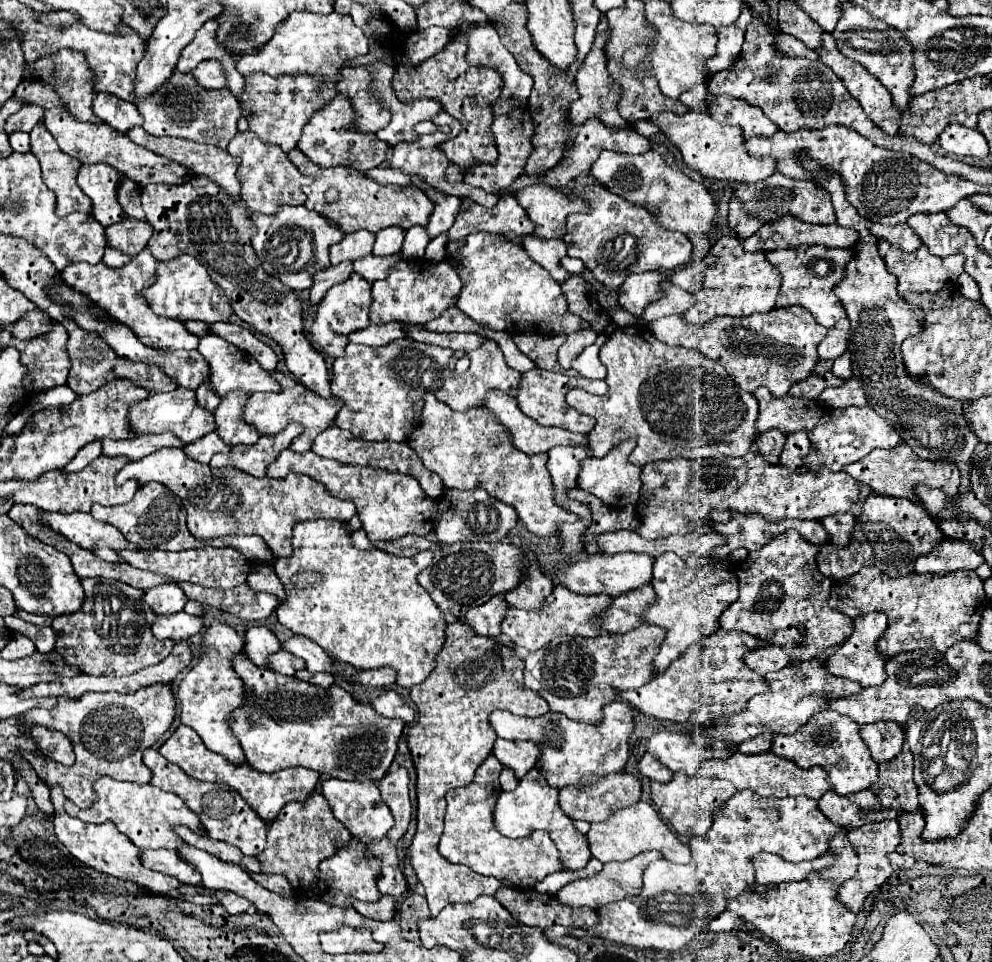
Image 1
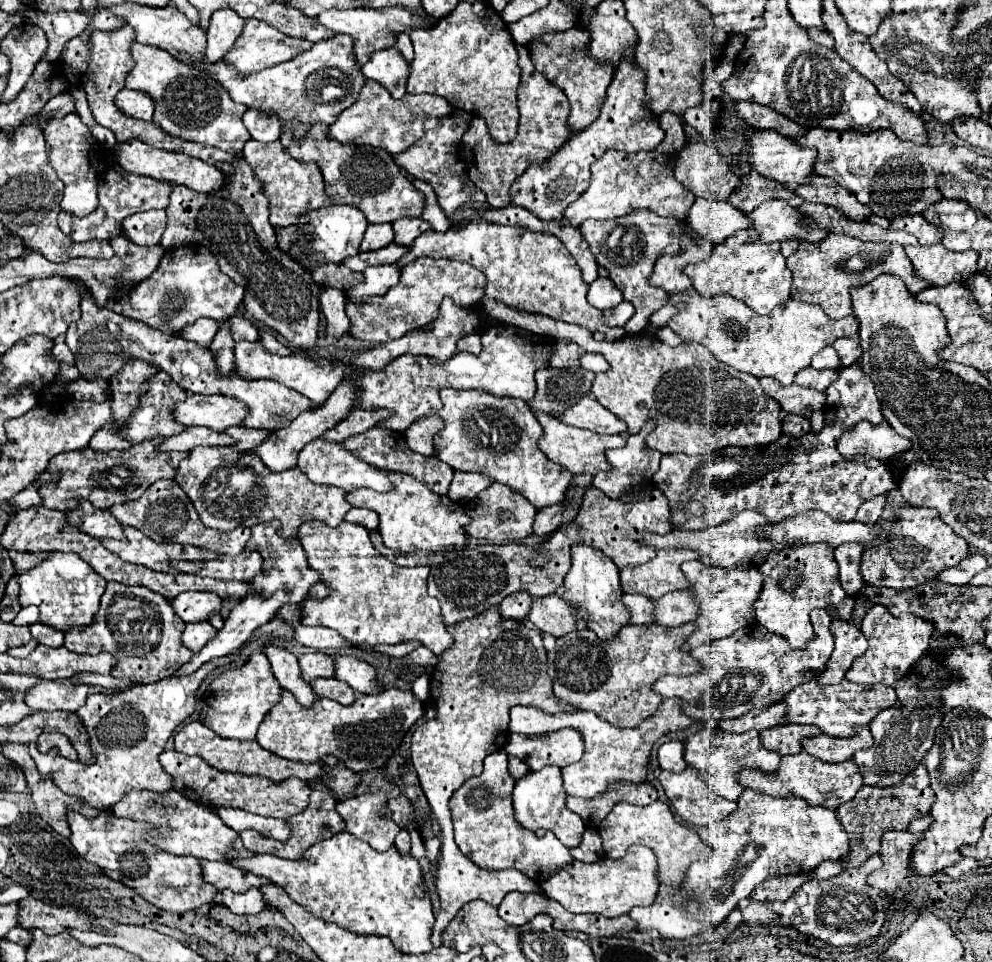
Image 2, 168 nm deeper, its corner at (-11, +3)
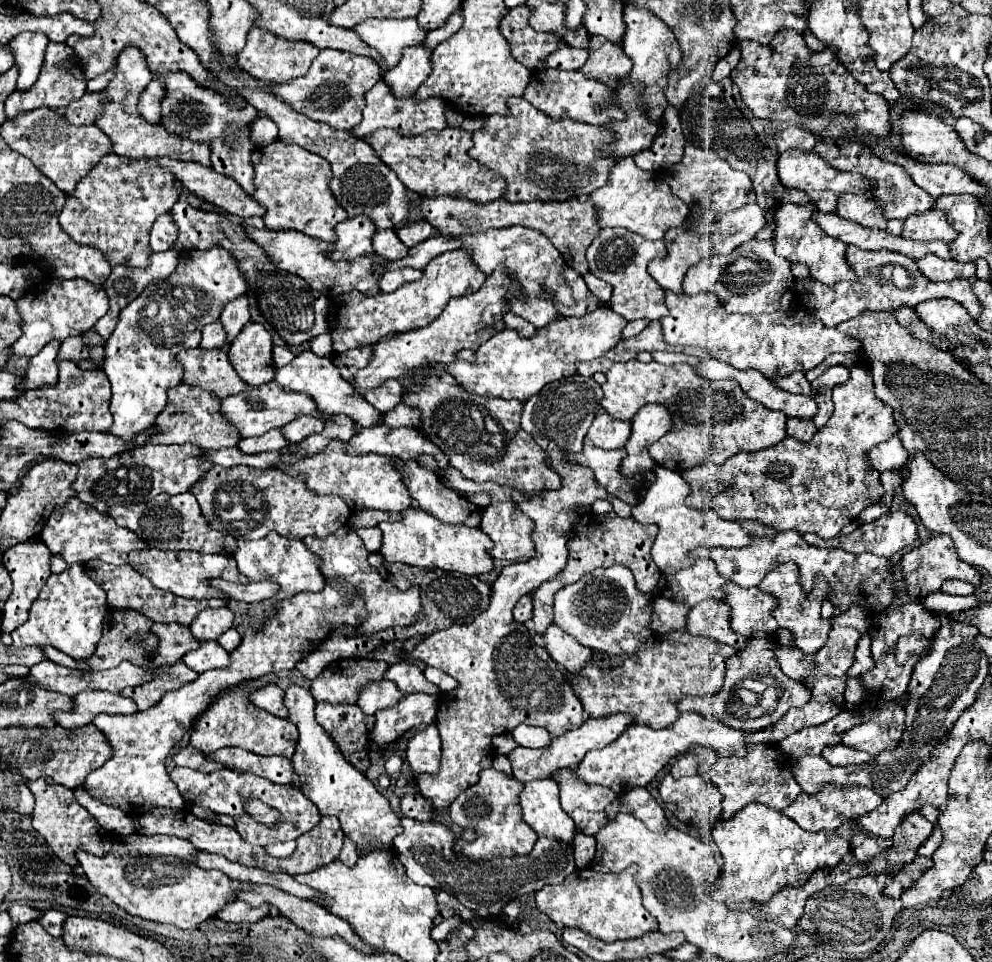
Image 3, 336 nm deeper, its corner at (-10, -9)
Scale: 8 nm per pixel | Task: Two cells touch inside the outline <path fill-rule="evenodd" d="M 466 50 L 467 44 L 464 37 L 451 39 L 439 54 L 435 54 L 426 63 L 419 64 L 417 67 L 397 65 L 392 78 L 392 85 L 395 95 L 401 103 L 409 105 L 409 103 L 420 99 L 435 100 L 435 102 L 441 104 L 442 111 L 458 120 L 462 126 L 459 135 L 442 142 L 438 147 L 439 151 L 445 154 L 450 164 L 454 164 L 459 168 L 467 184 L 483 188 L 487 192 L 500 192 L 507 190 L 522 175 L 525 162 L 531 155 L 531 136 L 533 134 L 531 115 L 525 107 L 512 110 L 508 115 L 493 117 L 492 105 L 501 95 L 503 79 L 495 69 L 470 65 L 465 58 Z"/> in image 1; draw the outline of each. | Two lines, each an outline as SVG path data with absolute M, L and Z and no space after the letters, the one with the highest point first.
M462 36L456 37L426 63L417 67L397 65L392 78L395 95L401 103L409 105L420 99L435 100L441 104L442 111L461 123L459 135L442 142L438 148L463 175L470 169L488 167L498 160L498 151L491 132L494 122L492 105L501 95L503 86L503 79L495 69L470 65L465 58L466 50L466 39Z
M525 107L512 110L508 115L494 117L491 132L498 151L497 162L488 167L470 169L467 174L464 174L464 181L473 187L483 188L487 192L500 192L507 190L522 175L525 162L531 155L533 134L531 115Z

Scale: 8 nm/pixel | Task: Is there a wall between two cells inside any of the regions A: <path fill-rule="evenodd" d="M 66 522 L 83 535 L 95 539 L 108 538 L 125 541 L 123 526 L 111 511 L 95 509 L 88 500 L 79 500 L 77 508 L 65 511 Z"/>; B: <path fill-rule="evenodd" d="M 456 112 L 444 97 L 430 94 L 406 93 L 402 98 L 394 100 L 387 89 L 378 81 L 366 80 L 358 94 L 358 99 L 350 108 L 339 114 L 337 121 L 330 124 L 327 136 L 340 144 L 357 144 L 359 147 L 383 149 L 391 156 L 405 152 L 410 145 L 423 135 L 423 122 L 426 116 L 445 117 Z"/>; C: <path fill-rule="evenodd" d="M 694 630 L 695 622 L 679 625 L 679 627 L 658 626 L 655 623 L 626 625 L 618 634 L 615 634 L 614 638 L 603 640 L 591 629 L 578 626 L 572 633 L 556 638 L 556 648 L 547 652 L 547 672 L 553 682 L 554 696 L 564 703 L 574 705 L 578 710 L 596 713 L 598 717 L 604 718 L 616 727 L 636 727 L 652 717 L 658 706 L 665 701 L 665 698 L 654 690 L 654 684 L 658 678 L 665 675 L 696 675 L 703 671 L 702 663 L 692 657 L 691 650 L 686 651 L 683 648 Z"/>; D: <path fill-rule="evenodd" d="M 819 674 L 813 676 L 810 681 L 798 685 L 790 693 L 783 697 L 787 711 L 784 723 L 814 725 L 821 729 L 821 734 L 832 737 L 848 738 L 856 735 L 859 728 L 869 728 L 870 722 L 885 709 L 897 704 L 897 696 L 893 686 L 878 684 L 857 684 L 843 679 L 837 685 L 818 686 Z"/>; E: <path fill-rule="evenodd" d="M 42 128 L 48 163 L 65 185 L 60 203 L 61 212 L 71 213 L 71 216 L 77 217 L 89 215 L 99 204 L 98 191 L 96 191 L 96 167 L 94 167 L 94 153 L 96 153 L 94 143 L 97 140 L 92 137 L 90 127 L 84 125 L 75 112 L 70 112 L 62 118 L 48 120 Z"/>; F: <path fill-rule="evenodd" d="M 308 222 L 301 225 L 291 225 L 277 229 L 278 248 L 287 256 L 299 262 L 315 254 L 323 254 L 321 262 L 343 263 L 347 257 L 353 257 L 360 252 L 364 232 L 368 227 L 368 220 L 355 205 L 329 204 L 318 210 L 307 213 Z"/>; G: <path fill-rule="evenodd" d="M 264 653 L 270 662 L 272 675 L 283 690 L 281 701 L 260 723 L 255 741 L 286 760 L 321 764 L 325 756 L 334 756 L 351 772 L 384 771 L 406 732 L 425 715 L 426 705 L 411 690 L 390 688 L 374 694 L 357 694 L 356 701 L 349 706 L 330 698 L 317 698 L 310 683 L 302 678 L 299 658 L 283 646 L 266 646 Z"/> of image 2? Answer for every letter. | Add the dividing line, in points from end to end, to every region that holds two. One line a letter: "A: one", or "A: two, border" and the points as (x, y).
A: one
B: one
C: one
D: one
E: one
F: one
G: two, border (282, 690), (287, 690), (304, 706), (309, 706), (317, 698)

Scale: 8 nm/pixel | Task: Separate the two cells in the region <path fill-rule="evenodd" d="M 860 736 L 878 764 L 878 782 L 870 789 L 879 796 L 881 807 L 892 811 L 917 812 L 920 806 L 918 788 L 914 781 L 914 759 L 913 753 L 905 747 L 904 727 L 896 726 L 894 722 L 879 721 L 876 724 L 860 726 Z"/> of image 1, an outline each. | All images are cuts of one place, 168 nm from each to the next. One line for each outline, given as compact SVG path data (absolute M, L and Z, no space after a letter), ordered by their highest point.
M879 721L860 726L860 736L877 764L894 760L905 748L904 727L896 726L894 722Z
M903 748L894 760L880 762L878 771L878 782L870 789L879 796L882 808L905 812L920 809L913 753L908 748Z

